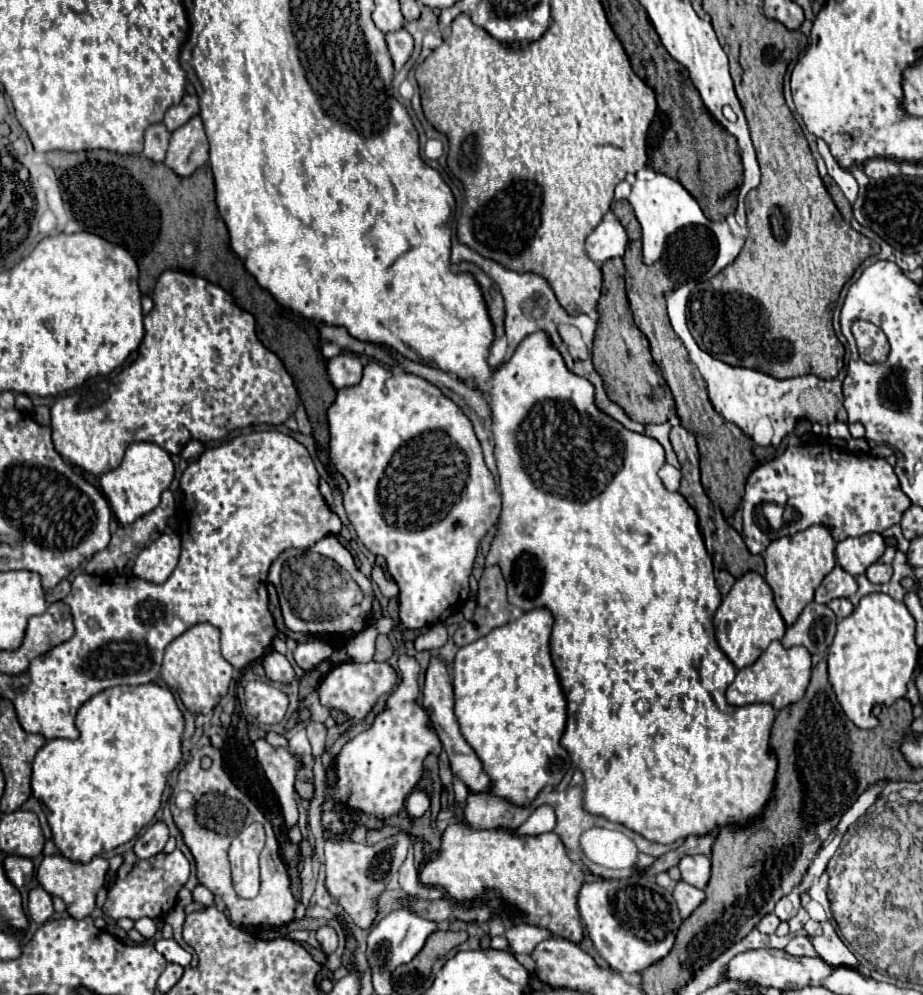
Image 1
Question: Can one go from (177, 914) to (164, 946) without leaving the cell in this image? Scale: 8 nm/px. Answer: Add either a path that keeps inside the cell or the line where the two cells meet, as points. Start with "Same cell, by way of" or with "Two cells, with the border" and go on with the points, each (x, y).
Two cells, with the border (173, 938), (182, 948), (184, 948), (184, 950), (186, 950), (186, 952), (189, 952), (192, 955), (192, 960), (189, 966)

